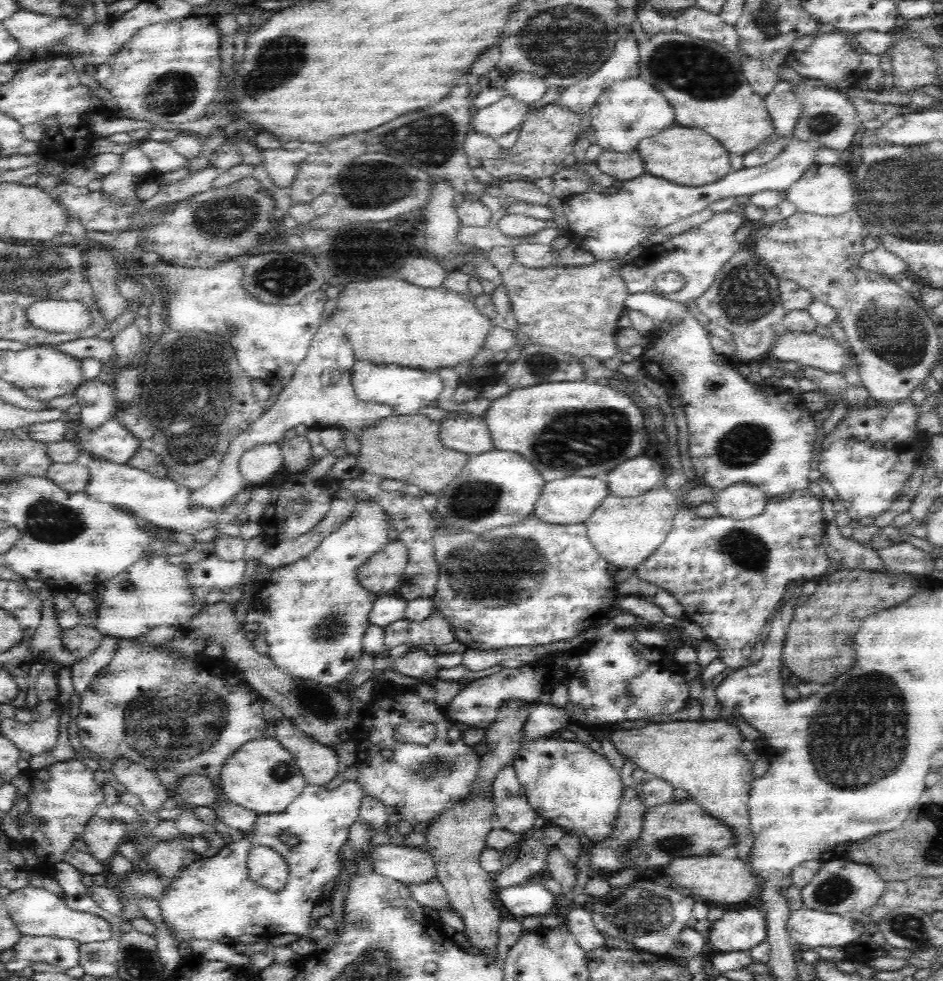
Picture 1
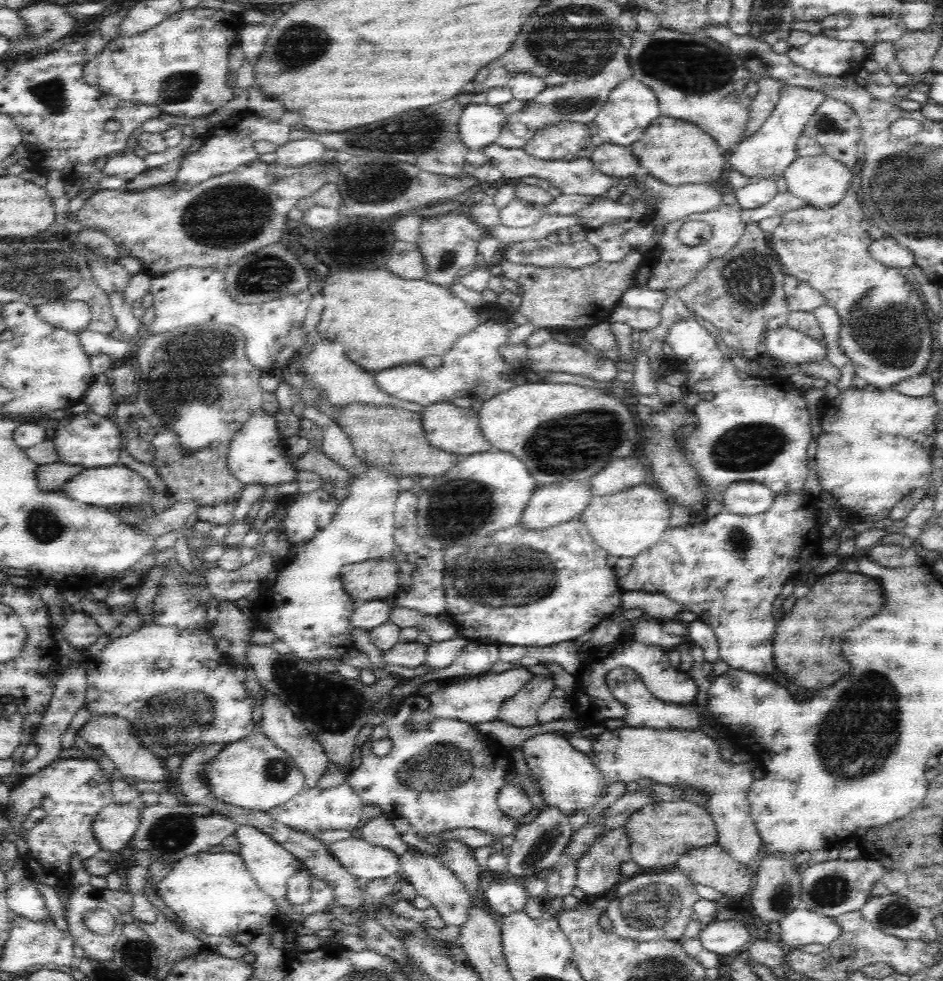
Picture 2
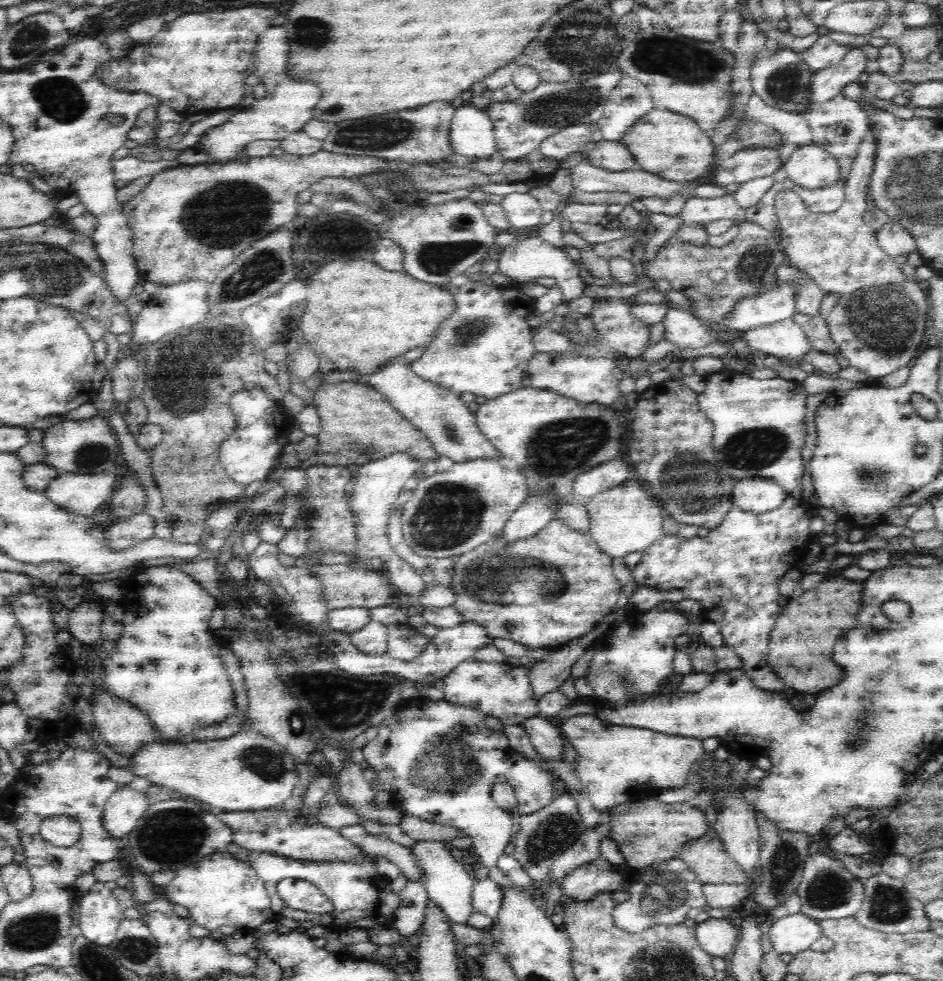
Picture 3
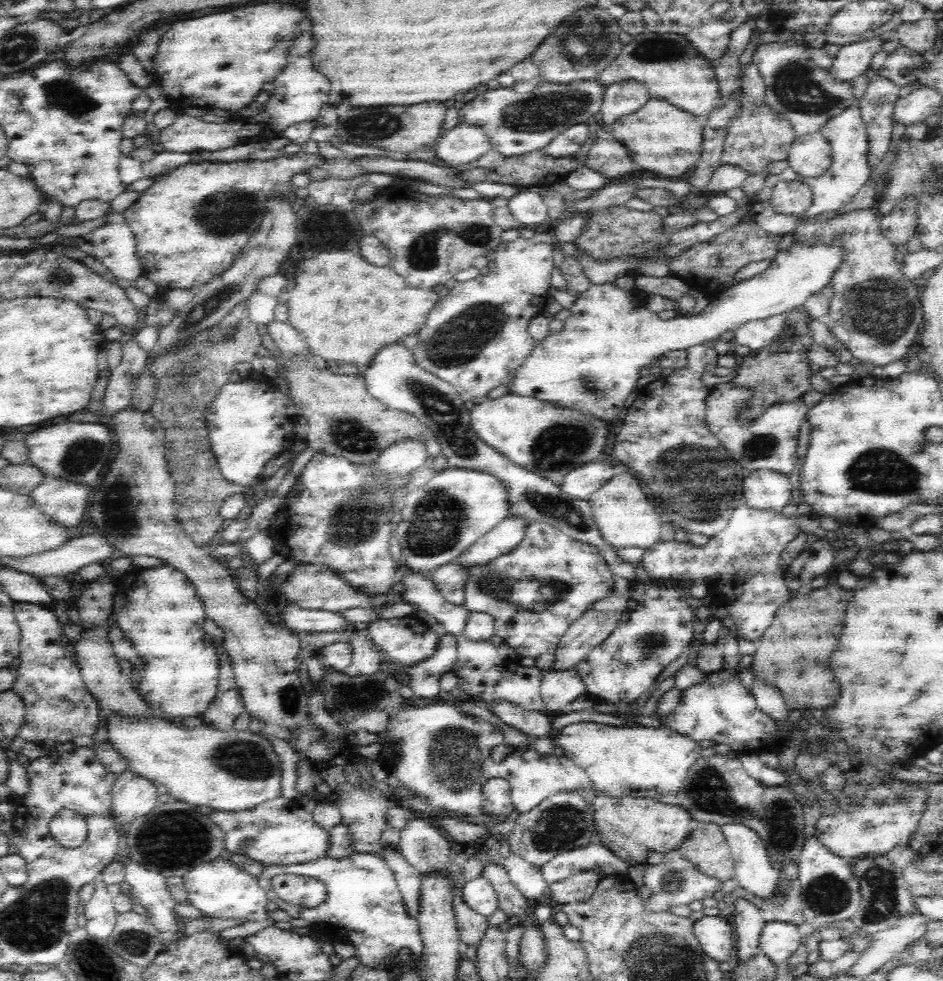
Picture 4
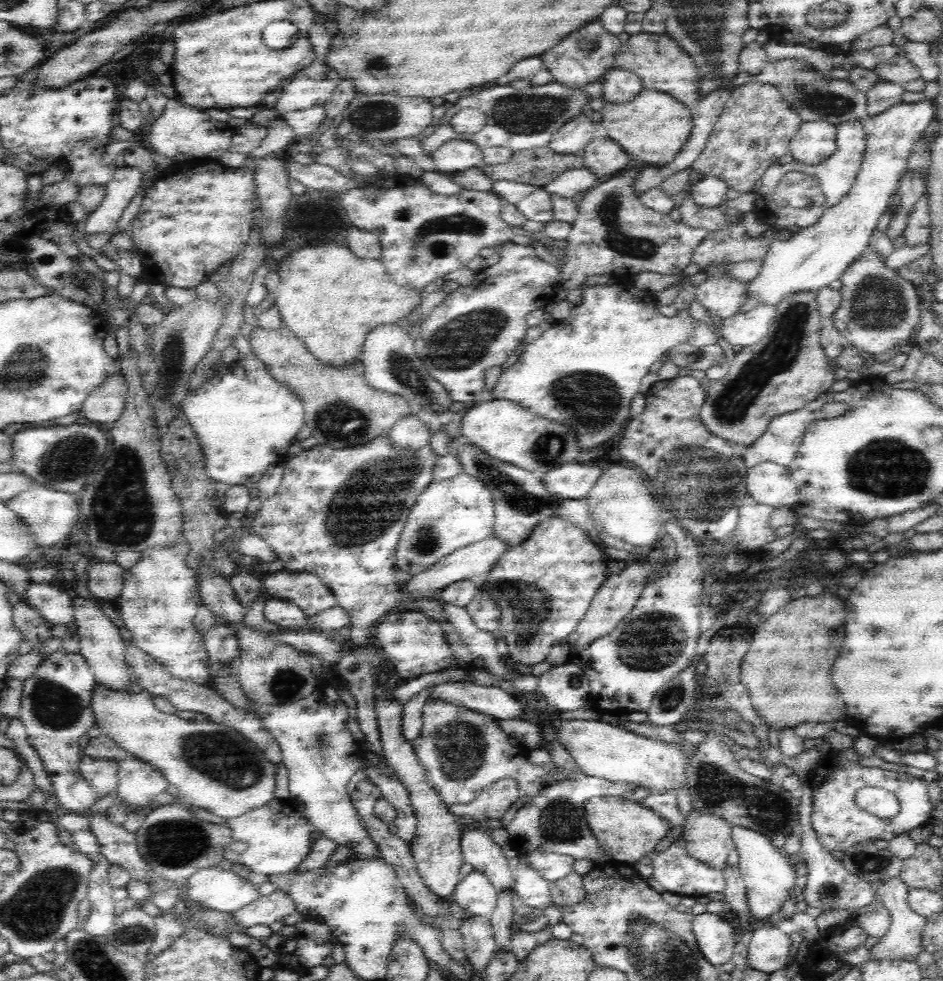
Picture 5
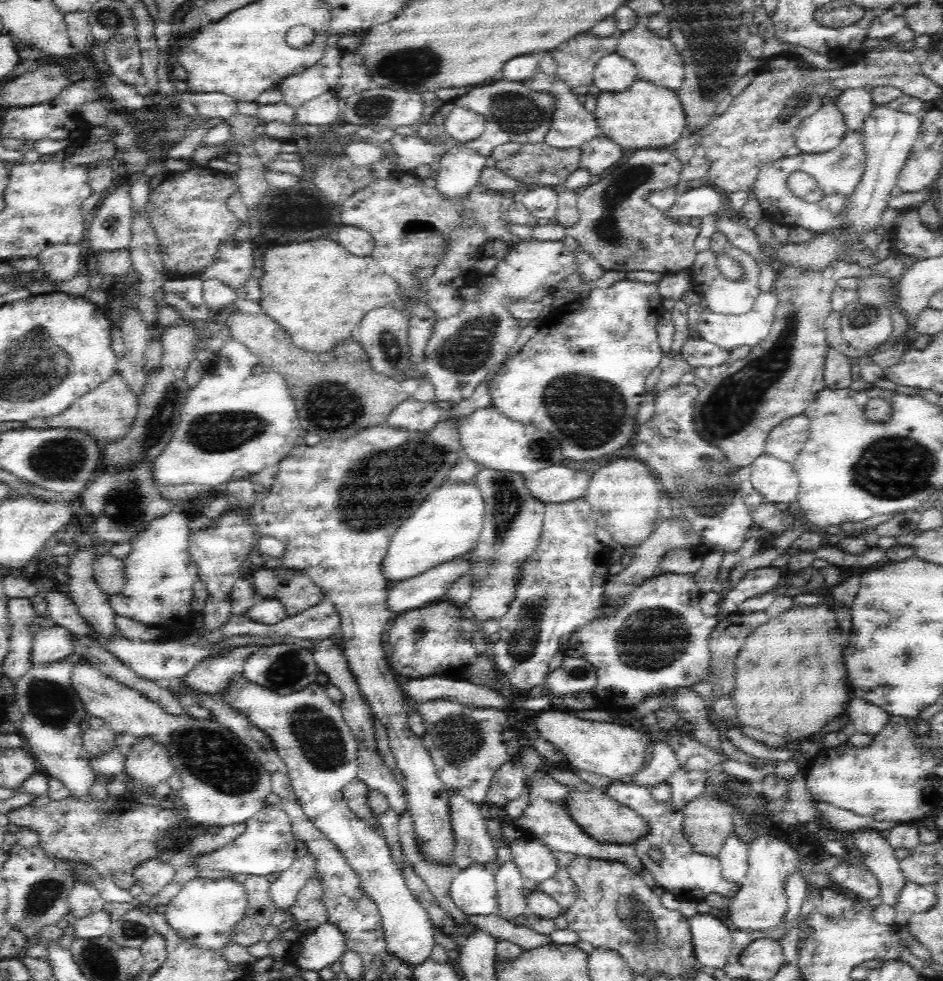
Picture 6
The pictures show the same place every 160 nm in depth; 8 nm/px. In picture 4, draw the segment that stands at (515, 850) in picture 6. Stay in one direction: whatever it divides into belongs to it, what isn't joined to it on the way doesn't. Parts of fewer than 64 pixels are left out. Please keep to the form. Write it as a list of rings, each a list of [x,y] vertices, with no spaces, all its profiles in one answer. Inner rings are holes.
[[[594,840],[590,844],[560,852],[541,868],[541,873],[548,886],[551,886],[577,872],[595,870],[604,876],[622,876],[627,874],[629,867],[606,845]]]

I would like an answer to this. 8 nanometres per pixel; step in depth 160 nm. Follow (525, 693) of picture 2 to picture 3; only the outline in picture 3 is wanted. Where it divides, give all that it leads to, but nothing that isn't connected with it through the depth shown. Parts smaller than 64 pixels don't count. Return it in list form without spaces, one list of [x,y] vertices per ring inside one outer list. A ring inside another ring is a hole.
[[[592,629],[588,634],[583,634],[580,638],[575,638],[565,645],[550,652],[550,656],[543,662],[530,665],[530,687],[532,695],[536,701],[536,715],[542,717],[539,712],[539,700],[546,693],[556,690],[564,684],[564,681],[571,676],[570,669],[574,663],[592,646],[591,643],[599,638],[596,629]]]

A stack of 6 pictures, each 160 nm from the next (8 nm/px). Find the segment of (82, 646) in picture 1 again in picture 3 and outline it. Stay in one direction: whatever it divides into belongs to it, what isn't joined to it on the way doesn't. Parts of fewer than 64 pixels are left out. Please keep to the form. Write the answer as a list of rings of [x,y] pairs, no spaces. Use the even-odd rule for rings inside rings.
[[[84,602],[71,610],[67,630],[71,638],[85,646],[101,642],[102,606],[95,602]]]

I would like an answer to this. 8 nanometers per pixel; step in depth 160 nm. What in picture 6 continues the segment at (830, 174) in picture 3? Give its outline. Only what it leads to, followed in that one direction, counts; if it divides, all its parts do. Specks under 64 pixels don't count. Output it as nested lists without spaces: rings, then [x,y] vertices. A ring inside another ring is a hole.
[[[822,105],[794,131],[795,146],[802,155],[818,155],[834,150],[846,132],[846,123],[836,106]]]

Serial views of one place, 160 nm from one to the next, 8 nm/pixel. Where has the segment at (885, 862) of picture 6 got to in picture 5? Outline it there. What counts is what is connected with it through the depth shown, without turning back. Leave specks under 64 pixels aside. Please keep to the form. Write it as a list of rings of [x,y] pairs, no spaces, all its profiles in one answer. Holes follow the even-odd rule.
[[[901,877],[888,879],[879,884],[877,896],[882,901],[882,904],[889,910],[891,922],[886,934],[882,938],[873,940],[872,947],[868,950],[870,959],[878,960],[900,960],[908,956],[916,956],[923,951],[922,935],[926,928],[927,918],[914,912],[907,901],[909,888],[904,884]]]

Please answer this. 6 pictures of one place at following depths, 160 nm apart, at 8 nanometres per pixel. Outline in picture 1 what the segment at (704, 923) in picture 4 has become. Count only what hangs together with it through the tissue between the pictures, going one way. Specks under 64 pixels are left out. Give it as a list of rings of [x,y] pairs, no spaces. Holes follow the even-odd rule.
[[[758,907],[729,910],[710,925],[709,935],[709,944],[718,952],[748,952],[767,940],[765,912]]]

